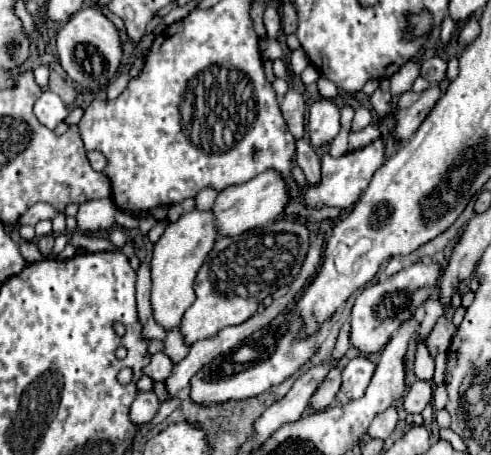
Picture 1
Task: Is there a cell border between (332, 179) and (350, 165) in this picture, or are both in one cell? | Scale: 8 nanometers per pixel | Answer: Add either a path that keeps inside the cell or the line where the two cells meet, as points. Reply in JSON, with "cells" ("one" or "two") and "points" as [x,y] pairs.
{"cells":"one","points":[[343,173]]}

